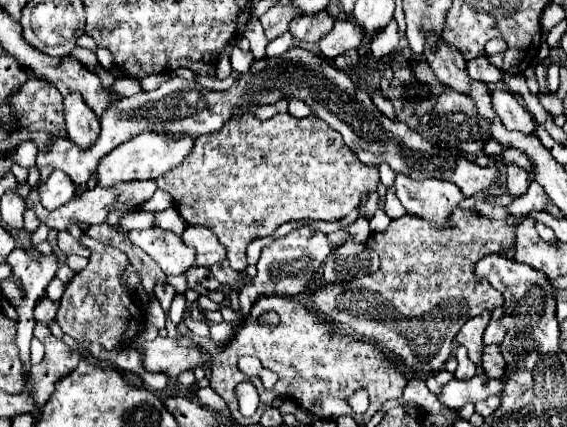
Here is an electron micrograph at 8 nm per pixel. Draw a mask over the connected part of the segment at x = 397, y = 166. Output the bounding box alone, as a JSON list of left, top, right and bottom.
[37,46,499,198]

